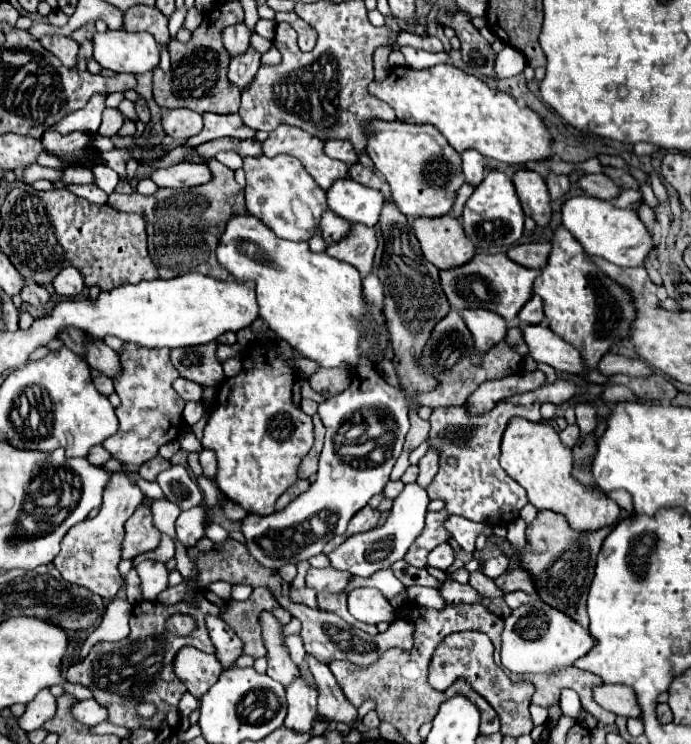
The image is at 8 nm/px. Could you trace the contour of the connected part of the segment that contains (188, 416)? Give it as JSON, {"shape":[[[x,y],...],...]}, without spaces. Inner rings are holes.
{"shape":[[[185,403],[183,419],[185,419],[185,423],[187,423],[187,425],[197,423],[203,415],[205,415],[205,407],[203,407],[203,403]]]}

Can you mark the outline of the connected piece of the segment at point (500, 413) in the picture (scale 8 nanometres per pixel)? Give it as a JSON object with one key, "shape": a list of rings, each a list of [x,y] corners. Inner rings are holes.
{"shape":[[[555,381],[535,391],[501,399],[491,411],[481,415],[471,413],[467,405],[433,409],[429,417],[429,449],[439,453],[439,471],[427,487],[429,499],[441,499],[445,503],[445,511],[451,515],[461,515],[469,521],[479,521],[489,527],[507,527],[513,523],[519,517],[519,511],[527,505],[527,493],[499,465],[501,435],[511,417],[539,421],[541,403],[561,405],[575,395],[575,389],[575,381]]]}

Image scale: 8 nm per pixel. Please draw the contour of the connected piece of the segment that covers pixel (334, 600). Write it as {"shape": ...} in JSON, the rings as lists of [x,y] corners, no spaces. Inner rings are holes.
{"shape":[[[319,593],[317,595],[317,605],[323,611],[333,611],[341,615],[345,621],[351,621],[351,613],[347,611],[347,595],[343,593]]]}

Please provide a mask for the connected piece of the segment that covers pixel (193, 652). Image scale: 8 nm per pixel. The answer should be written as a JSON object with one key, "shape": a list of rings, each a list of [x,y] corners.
{"shape":[[[181,647],[175,657],[175,673],[185,683],[193,697],[203,697],[219,679],[223,665],[215,655],[203,653],[195,647]]]}

